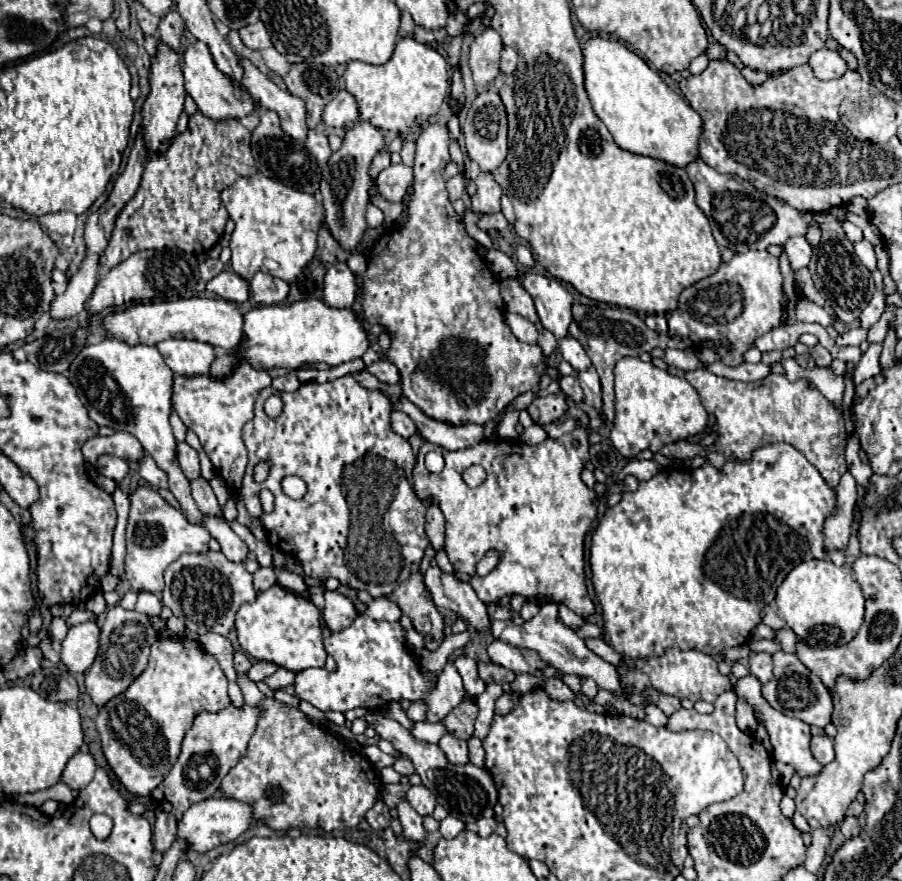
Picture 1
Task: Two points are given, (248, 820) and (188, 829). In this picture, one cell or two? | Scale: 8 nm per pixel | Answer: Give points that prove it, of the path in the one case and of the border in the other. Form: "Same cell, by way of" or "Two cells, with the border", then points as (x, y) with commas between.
Same cell, by way of (193, 824)

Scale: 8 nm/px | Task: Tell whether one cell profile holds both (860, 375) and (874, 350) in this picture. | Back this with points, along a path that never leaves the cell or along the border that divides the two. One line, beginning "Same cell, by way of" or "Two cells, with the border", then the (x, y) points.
Same cell, by way of (872, 363)

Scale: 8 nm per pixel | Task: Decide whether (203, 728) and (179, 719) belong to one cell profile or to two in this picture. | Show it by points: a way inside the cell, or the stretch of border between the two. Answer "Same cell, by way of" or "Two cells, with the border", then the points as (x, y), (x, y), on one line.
Two cells, with the border (182, 750), (182, 743), (188, 731), (192, 729), (197, 714), (203, 713), (205, 710), (208, 713), (220, 713), (221, 710), (224, 710)

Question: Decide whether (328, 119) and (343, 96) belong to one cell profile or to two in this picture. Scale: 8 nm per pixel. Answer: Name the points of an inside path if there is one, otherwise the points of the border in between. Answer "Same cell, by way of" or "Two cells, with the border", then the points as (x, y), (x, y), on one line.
Same cell, by way of (335, 103)

